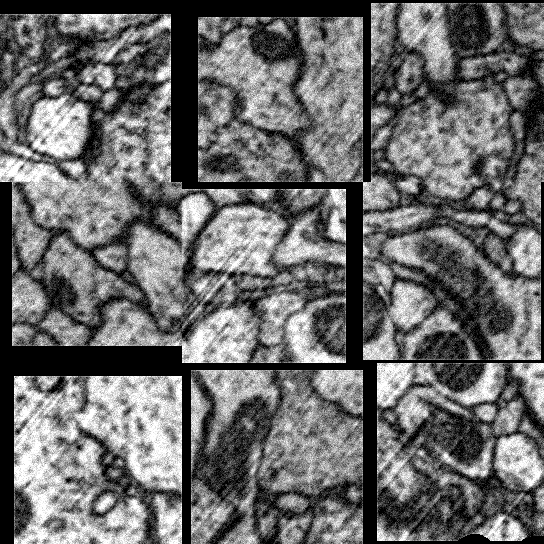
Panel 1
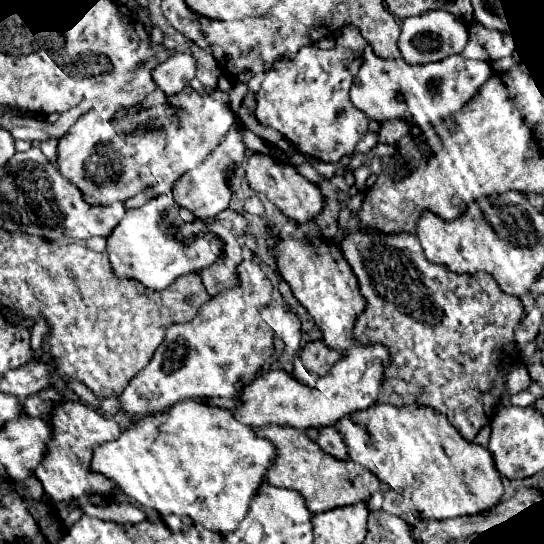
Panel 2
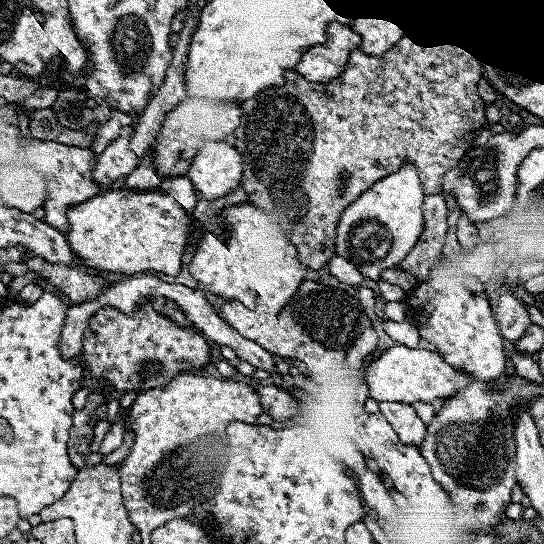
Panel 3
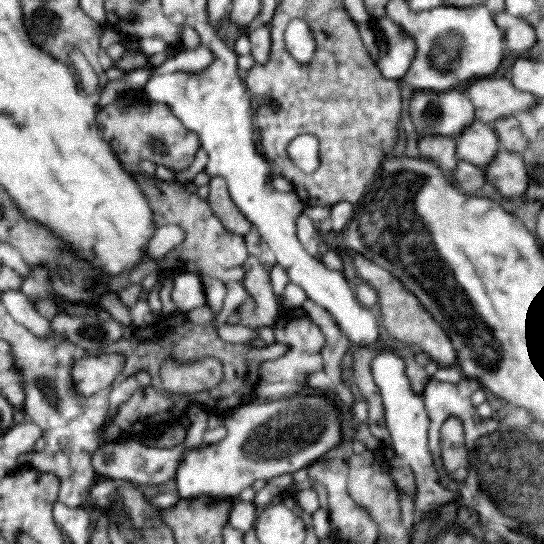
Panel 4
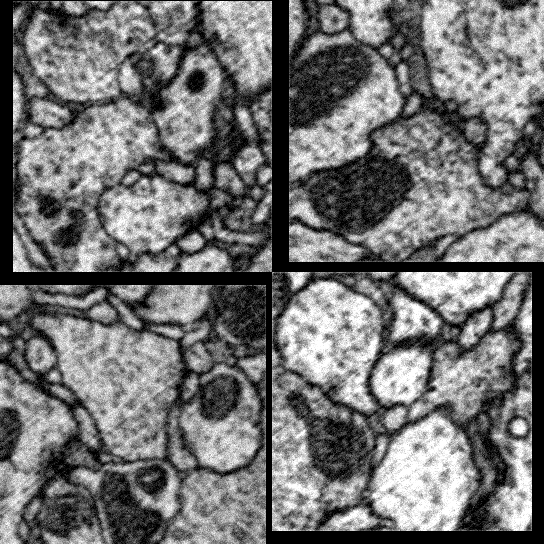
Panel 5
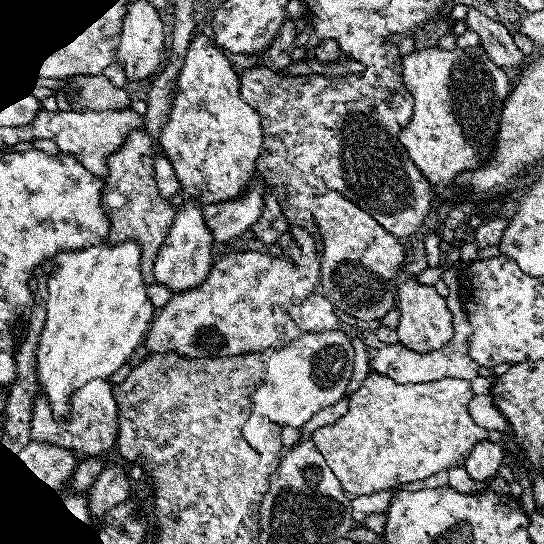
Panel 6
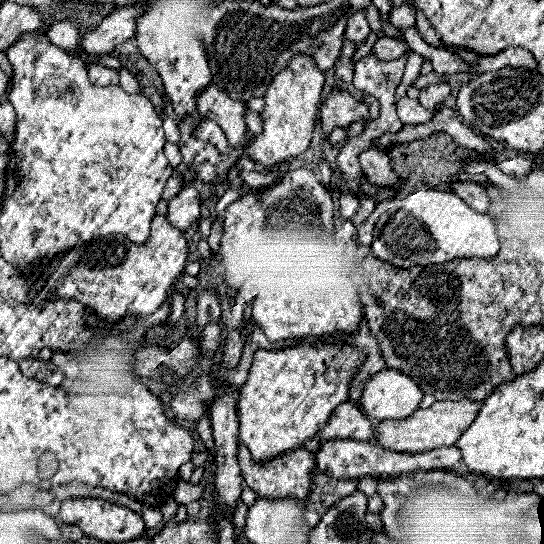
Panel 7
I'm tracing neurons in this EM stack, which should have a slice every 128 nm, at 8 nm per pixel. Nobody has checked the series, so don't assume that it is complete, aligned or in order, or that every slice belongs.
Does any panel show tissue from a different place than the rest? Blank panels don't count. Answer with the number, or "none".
4

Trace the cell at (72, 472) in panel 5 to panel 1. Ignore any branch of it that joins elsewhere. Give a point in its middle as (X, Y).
(464, 445)

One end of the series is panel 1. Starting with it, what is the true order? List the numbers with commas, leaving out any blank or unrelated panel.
1, 2, 6, 5, 3, 7

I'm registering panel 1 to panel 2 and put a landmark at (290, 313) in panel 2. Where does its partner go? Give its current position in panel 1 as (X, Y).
(261, 286)

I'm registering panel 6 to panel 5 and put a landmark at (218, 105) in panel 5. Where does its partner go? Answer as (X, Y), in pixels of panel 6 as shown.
(538, 197)

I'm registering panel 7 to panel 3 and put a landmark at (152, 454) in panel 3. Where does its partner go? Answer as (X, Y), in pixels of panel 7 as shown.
(67, 298)

